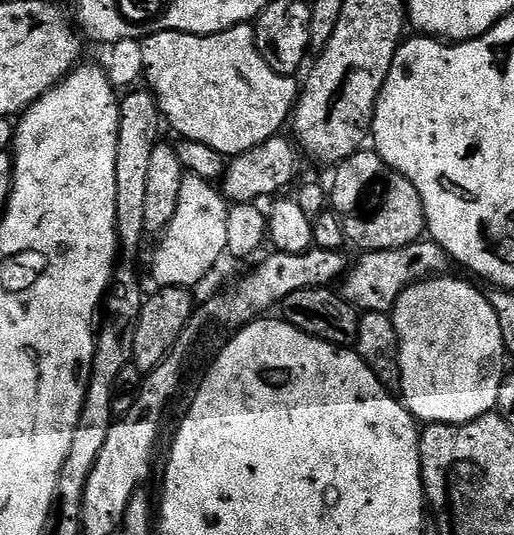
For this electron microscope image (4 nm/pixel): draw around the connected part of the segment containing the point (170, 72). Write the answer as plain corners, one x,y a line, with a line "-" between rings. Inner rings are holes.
240,24
234,28
223,30
219,34
211,34
210,36
196,36
195,34
187,34
186,32
166,32
164,30
156,30
146,39
140,41
143,52
143,80
148,91
152,92
153,97
157,99
157,105
161,111
162,117
178,132
181,140
190,140
196,144
207,146
211,150
219,150
219,154
223,154
227,158
232,158
243,154
247,150
251,150
255,146
259,146
263,142
270,140
272,136
278,135
282,131
281,128
290,123
291,117
295,111
297,97
299,95
299,84
292,76
284,76
283,74
275,74
275,70
271,70
271,66
267,66
267,62
263,62
263,54
259,54
257,43
255,42
255,34
253,33
253,24

